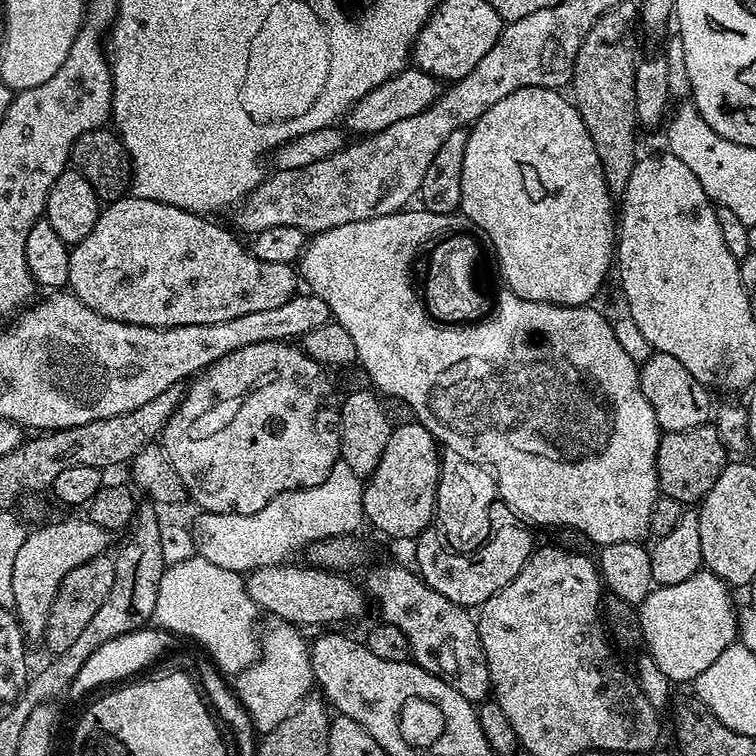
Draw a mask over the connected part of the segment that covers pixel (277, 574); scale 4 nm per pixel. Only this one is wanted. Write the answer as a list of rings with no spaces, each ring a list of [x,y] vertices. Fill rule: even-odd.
[[[285,562],[282,564],[271,564],[261,568],[253,568],[247,573],[246,583],[250,598],[256,604],[261,613],[273,612],[273,617],[285,620],[288,624],[305,626],[304,624],[328,624],[324,626],[336,626],[339,620],[356,620],[367,608],[370,608],[370,600],[363,587],[356,584],[348,574],[333,572],[326,568],[313,568],[303,566],[299,568],[296,562]]]

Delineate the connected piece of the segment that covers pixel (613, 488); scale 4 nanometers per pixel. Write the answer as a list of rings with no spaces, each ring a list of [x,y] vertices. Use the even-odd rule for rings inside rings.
[[[412,210],[391,212],[378,218],[366,218],[362,222],[346,222],[346,226],[334,226],[325,232],[315,233],[305,243],[304,253],[299,258],[299,279],[308,283],[307,291],[311,295],[321,296],[326,306],[330,306],[332,320],[346,326],[350,338],[354,338],[359,367],[367,372],[369,381],[373,385],[377,384],[375,387],[385,397],[393,396],[406,402],[410,410],[414,410],[415,423],[430,430],[430,434],[441,445],[452,444],[456,452],[464,452],[464,456],[472,456],[472,460],[484,460],[487,464],[493,464],[496,472],[500,472],[500,488],[504,488],[504,496],[508,496],[507,507],[518,515],[525,516],[520,518],[525,521],[533,520],[528,521],[533,525],[565,524],[566,527],[581,532],[586,539],[593,540],[596,546],[643,541],[643,536],[647,537],[650,532],[650,514],[654,510],[654,502],[661,495],[656,473],[656,455],[662,433],[654,418],[654,410],[650,410],[650,402],[646,402],[640,389],[637,361],[632,360],[630,354],[622,350],[618,338],[614,338],[613,321],[607,320],[596,306],[530,302],[514,294],[500,300],[500,312],[496,312],[496,320],[492,320],[492,324],[480,324],[480,328],[436,328],[436,324],[428,324],[428,320],[424,320],[424,312],[420,312],[420,304],[416,304],[416,296],[412,296],[412,288],[408,288],[408,256],[416,253],[418,241],[429,237],[432,231],[438,234],[441,229],[459,229],[465,221],[456,214],[436,216],[423,210],[417,212],[417,216]]]

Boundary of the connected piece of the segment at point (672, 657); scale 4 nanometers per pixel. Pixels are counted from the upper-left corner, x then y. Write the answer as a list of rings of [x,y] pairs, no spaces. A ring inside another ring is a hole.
[[[701,570],[694,574],[694,578],[686,578],[686,582],[678,582],[674,586],[656,586],[652,592],[638,606],[640,613],[640,635],[647,655],[662,669],[662,674],[680,686],[687,682],[694,682],[702,670],[708,669],[714,663],[714,658],[722,654],[731,644],[738,640],[738,612],[732,609],[732,596],[729,585],[715,576],[714,573]]]

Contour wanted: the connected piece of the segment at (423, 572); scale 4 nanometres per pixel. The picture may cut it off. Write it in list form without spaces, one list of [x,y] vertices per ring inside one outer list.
[[[523,523],[520,524],[504,524],[501,528],[499,525],[481,548],[467,554],[449,548],[441,533],[435,527],[429,526],[414,540],[415,571],[421,580],[425,580],[434,590],[438,590],[442,598],[450,598],[450,602],[460,604],[469,610],[479,609],[491,596],[498,594],[498,590],[502,590],[506,582],[514,582],[514,574],[518,574],[518,570],[522,570],[522,566],[532,556],[533,529]]]

